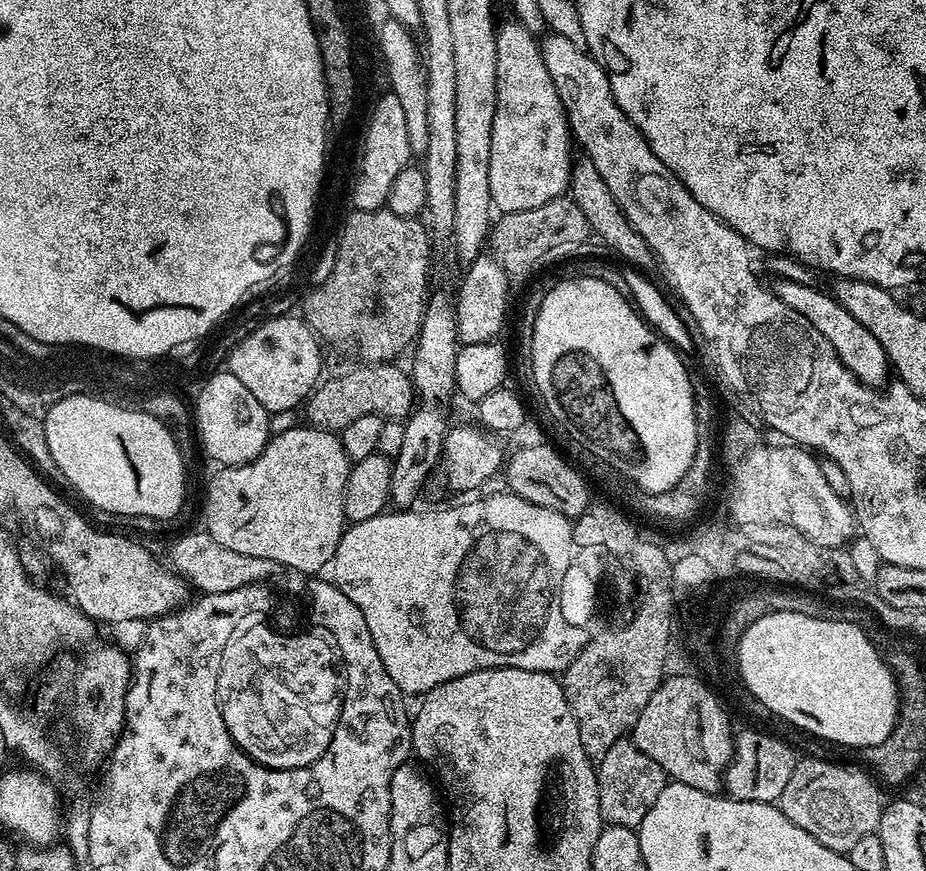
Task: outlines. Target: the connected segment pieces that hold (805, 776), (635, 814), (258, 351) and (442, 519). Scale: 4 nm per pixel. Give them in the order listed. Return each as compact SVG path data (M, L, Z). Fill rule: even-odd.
M797 759L794 774L790 774L786 790L782 790L778 807L794 826L806 830L806 834L822 842L822 846L846 854L850 846L866 838L866 834L876 832L880 826L882 799L876 789L877 781L865 772L844 764L831 764L828 760Z
M621 738L610 746L609 752L599 765L596 781L601 821L633 830L639 829L642 818L646 818L646 810L654 806L658 794L666 783L660 767L636 749L636 745L628 738Z
M294 315L265 319L227 354L226 371L234 374L269 414L299 409L299 404L301 407L307 401L321 379L321 341L304 319Z
M503 491L497 496L484 496L481 500L472 500L469 504L456 504L453 508L440 508L437 512L388 510L381 515L352 524L341 538L330 565L334 583L342 590L342 594L346 594L346 598L353 600L358 610L362 610L366 626L370 626L370 638L374 638L378 658L382 658L382 666L386 666L386 673L390 674L390 678L394 678L401 693L423 694L440 684L450 682L454 678L462 678L483 668L521 668L560 674L574 662L577 654L588 643L589 633L584 628L566 622L560 605L560 587L566 570L574 563L573 521L561 512L555 512L546 506L538 506L525 500L520 500L518 504L517 497L513 496L511 491Z

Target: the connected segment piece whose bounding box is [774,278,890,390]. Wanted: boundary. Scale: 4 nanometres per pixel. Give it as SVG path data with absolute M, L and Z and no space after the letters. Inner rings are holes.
M780 278L775 282L777 284L774 284L774 291L779 300L786 302L786 306L790 306L790 310L798 310L798 314L802 314L802 318L806 318L806 322L810 322L810 326L817 328L826 338L826 342L830 342L830 346L834 346L834 354L838 354L841 362L867 388L880 390L889 383L890 365L886 350L882 350L882 342L878 342L878 338L874 338L874 334L870 334L870 330L866 326L862 326L862 322L858 322L858 318L854 318L854 314L850 314L850 310L846 310L846 306L839 304L835 296L827 291L819 292L818 289L810 288L808 283L799 280Z

